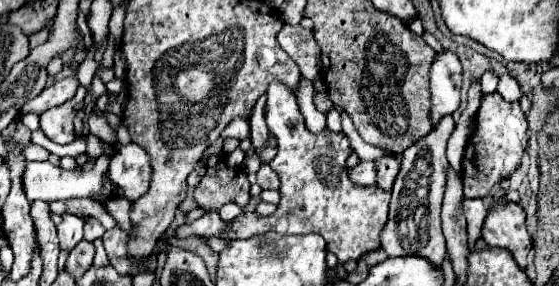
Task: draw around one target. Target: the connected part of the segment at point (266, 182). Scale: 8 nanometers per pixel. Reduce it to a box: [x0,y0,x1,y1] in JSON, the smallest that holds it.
[258,164,280,190]

